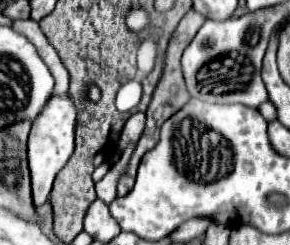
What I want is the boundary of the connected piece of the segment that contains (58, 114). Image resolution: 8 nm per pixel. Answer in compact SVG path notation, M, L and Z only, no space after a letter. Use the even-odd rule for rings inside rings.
M68 94L52 96L32 124L30 138L28 138L28 164L30 164L30 176L32 176L32 202L36 208L48 200L56 174L66 166L68 158L74 152L76 114L78 114L76 106L68 98Z

